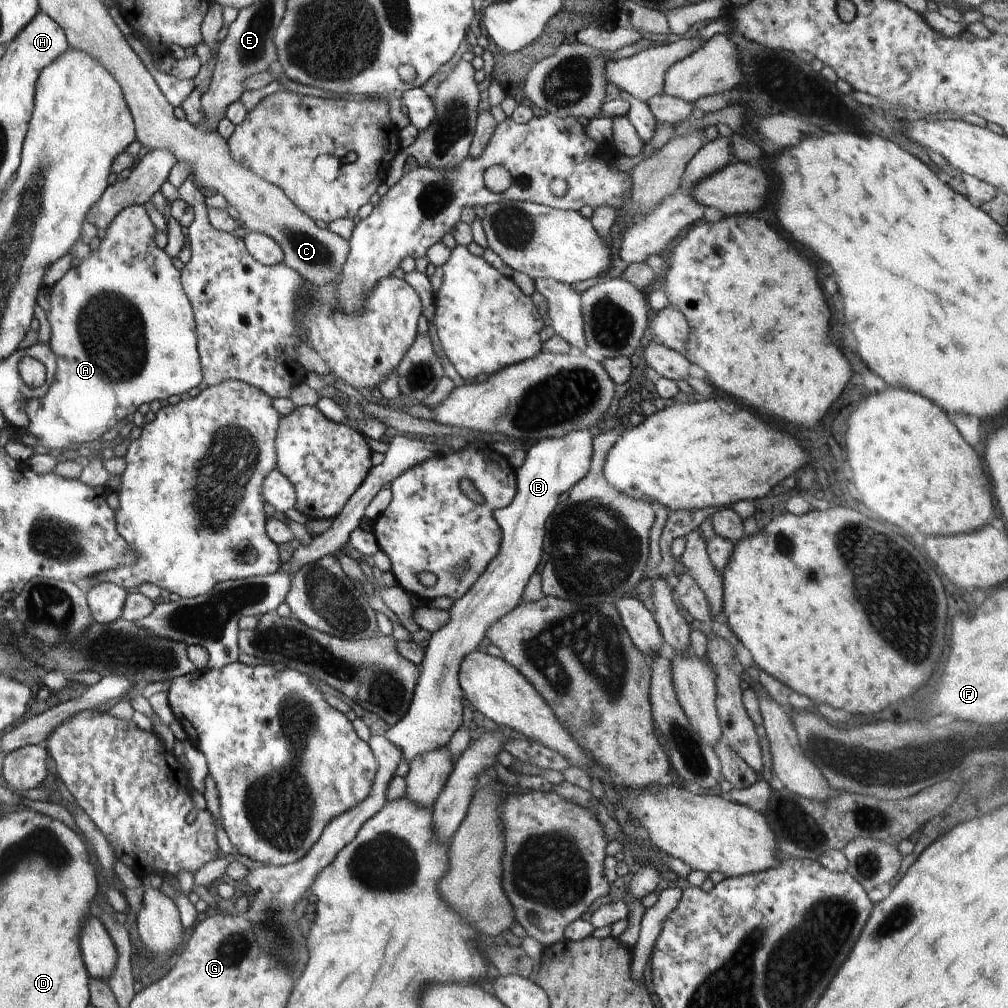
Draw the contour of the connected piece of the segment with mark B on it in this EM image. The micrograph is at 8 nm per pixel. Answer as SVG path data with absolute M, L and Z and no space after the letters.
M590 428L569 431L562 437L545 437L528 446L526 461L517 470L516 497L508 507L497 509L494 513L495 520L501 529L501 546L498 555L488 564L480 579L467 591L467 594L452 604L452 608L447 612L448 623L430 636L430 642L425 648L425 656L420 664L421 674L409 710L383 735L389 744L400 750L402 759L408 763L418 756L446 747L450 738L461 728L463 693L459 684L460 666L470 652L484 647L488 628L518 608L530 577L536 572L536 568L539 568L548 516L551 516L556 509L561 493L569 492L574 484L577 484L589 472L594 453L594 433L595 430Z

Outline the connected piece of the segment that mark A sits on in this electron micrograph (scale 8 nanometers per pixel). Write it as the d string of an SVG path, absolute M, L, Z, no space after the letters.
M133 205L122 210L111 221L109 228L106 230L107 236L101 242L100 248L92 252L87 258L82 259L80 266L70 268L65 276L52 286L51 310L46 314L52 327L50 346L57 357L56 384L51 385L52 392L48 392L48 396L43 397L44 400L32 399L32 428L27 428L26 433L34 436L38 444L50 449L50 451L58 450L60 453L72 444L78 445L80 442L98 441L113 426L121 426L137 411L141 404L155 401L167 403L179 399L181 394L188 393L192 388L200 386L200 383L203 382L197 350L195 319L190 302L181 286L181 274L173 266L172 260L165 250L156 247L154 241L156 229L144 206Z

